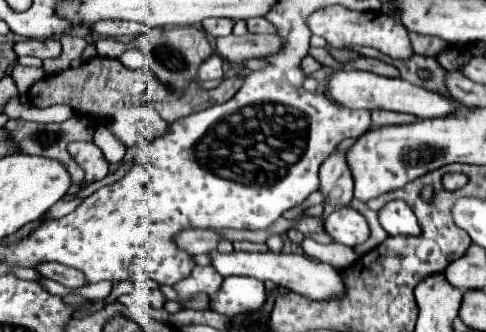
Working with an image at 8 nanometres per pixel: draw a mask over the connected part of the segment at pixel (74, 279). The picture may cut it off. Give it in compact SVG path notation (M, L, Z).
M39 263L39 265L35 265L35 269L43 277L49 277L49 279L53 279L69 289L77 289L77 287L85 285L83 273L77 273L77 269L61 265L61 263Z

